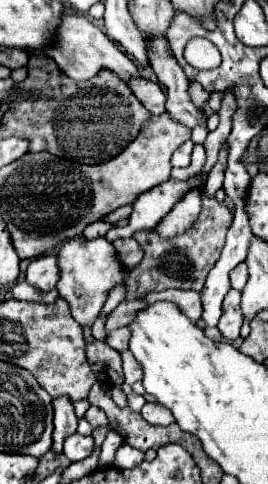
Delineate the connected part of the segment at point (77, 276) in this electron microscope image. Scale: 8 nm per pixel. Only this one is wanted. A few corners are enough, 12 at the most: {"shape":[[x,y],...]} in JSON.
{"shape":[[104,237],[62,245],[56,289],[92,325],[126,269]]}

